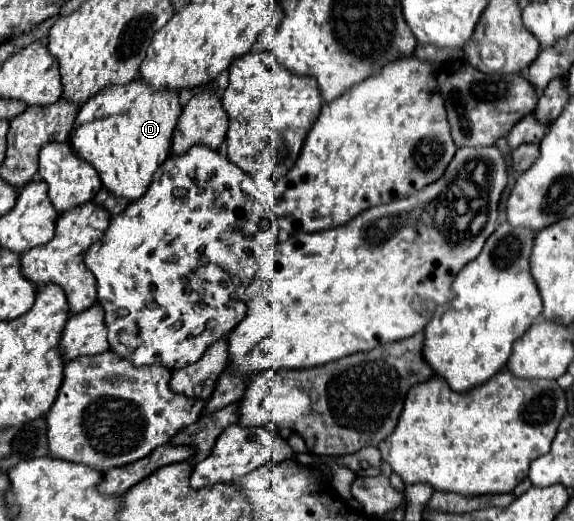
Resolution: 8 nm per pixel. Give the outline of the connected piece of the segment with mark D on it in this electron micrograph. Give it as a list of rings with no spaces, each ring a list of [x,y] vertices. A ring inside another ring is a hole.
[[[133,80],[125,86],[101,90],[91,102],[85,102],[79,108],[69,142],[81,160],[95,166],[107,192],[115,198],[133,202],[145,194],[159,164],[165,162],[179,114],[181,106],[177,90],[155,92],[149,86],[143,86],[141,80]]]

